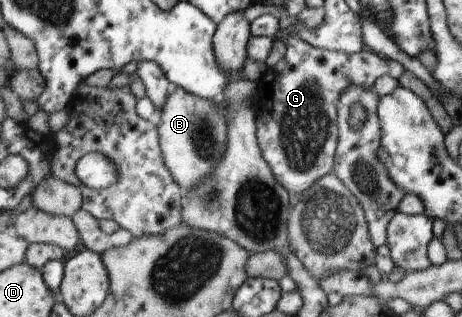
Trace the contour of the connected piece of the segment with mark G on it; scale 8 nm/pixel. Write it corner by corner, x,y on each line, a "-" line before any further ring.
294,35
283,37
283,41
285,43
284,56
282,56
282,58
280,58
272,67
268,68
263,76
255,83
255,139
259,145
260,154
267,161
276,182
279,182
280,186
283,186
284,190
287,190
289,195
293,195
304,193
308,188
314,185
319,178
327,175
328,172
332,170
332,160
335,160
334,148
336,148
336,126
334,126
334,122
337,121
337,103
340,102
341,95
352,85
362,87
367,91
373,90
372,84
378,76
388,74
397,80
404,69
400,63
383,55
378,55
375,51
371,51
365,47
355,52
329,51
313,47
310,42
298,39

